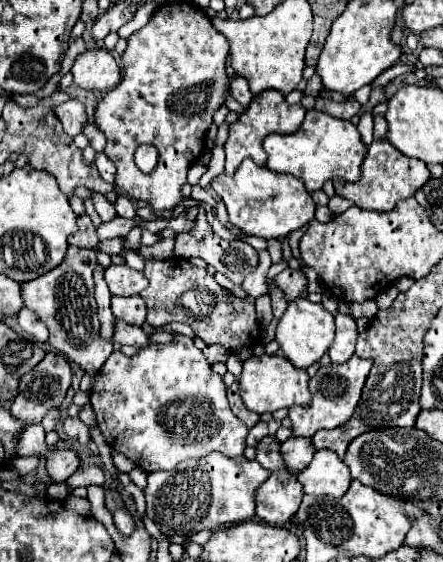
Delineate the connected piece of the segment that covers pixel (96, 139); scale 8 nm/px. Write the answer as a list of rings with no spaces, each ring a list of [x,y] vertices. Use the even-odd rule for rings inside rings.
[[[86,122],[84,124],[84,130],[82,134],[86,134],[86,138],[90,140],[90,146],[96,150],[96,152],[102,152],[104,146],[106,146],[106,136],[102,130],[98,130],[92,122]]]

